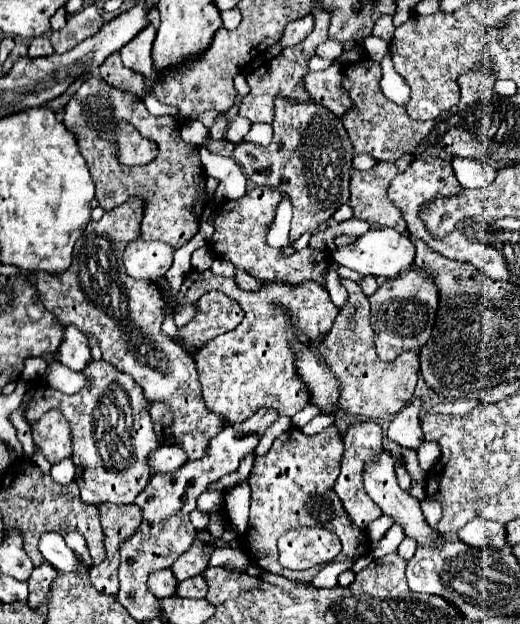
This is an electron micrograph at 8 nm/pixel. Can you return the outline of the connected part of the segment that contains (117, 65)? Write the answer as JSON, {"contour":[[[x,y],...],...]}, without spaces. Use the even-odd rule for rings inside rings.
{"contour":[[[116,52],[114,56],[110,56],[102,66],[100,66],[100,74],[102,78],[110,84],[110,86],[116,86],[120,90],[128,90],[136,96],[144,96],[144,90],[146,90],[146,84],[142,80],[142,76],[138,76],[136,72],[130,72],[122,60],[120,60],[120,54]]]}

